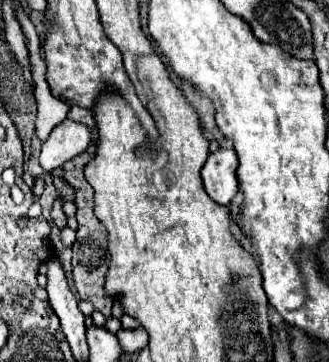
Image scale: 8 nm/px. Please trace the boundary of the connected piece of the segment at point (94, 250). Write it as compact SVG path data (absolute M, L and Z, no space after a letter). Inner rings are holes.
M72 106L70 112L68 112L68 118L74 120L74 122L82 122L86 124L90 130L92 130L92 144L90 148L72 158L70 162L66 162L62 166L64 170L64 180L74 188L74 204L78 206L76 210L76 220L78 220L78 232L76 232L76 242L72 244L72 266L74 266L74 282L76 282L76 290L78 290L78 296L82 300L90 300L92 306L102 312L106 318L112 316L112 298L104 294L104 276L108 272L108 266L110 266L110 252L108 252L108 232L106 232L106 226L96 218L94 214L94 190L92 186L86 182L84 178L84 166L96 156L96 144L98 144L98 132L96 132L96 122L94 122L94 114L92 110L86 110L86 108L78 108L78 106Z

